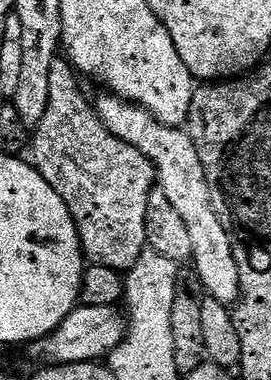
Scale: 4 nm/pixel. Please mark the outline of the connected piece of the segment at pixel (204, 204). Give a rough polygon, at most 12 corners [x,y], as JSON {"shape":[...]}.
{"shape":[[116,94],[101,122],[139,148],[183,216],[204,293],[241,296],[233,240],[192,133]]}

